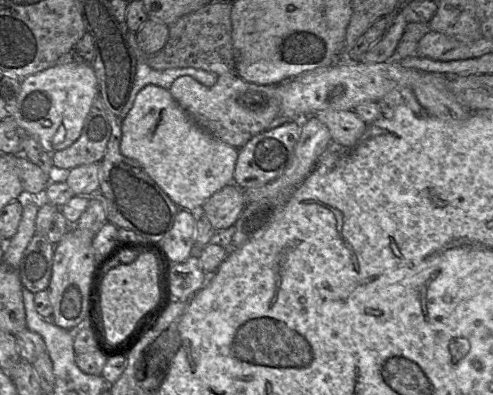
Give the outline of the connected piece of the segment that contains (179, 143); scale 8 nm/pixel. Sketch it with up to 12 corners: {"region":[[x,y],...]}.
{"region":[[147,85],[121,153],[196,215],[234,183],[239,150]]}

